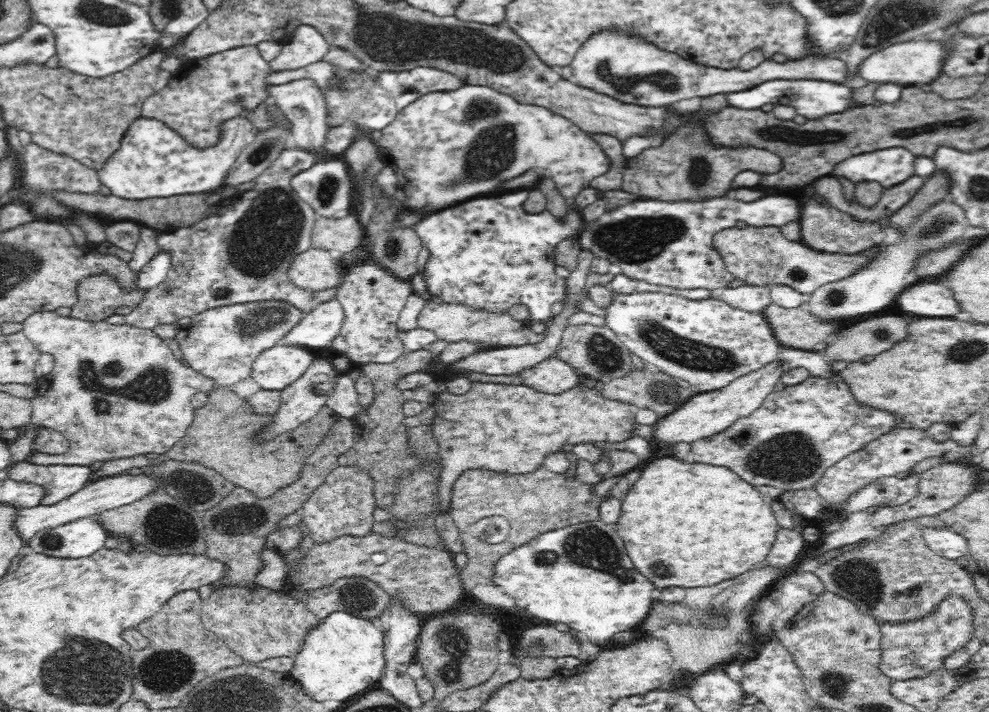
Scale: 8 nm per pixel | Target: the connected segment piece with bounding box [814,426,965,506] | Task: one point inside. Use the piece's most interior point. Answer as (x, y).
(896, 452)

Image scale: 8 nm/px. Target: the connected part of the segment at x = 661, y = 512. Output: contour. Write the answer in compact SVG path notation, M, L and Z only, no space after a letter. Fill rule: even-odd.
M657 456L654 461L646 463L645 467L641 469L642 476L640 480L628 490L628 494L622 498L621 501L621 513L619 519L615 523L616 534L624 540L626 544L626 552L628 556L632 558L634 566L638 568L640 574L644 574L646 578L650 578L654 582L656 588L668 588L669 586L682 586L684 588L694 588L694 586L712 586L712 584L718 584L722 580L728 580L728 578L734 578L746 570L750 570L754 564L762 562L774 540L776 540L776 532L778 532L778 522L774 518L774 512L770 508L770 504L764 502L762 494L756 490L755 486L744 481L740 476L736 476L732 470L725 466L710 466L711 463L686 463L680 462L677 458Z

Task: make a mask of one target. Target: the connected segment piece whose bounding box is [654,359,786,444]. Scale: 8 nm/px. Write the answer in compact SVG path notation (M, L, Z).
M776 359L750 374L736 378L728 383L728 386L721 387L720 390L699 392L690 396L680 407L672 411L672 414L660 417L654 424L656 425L654 438L658 442L666 442L666 444L679 442L692 444L694 441L715 436L715 434L732 426L739 418L746 417L752 414L756 408L760 408L766 396L780 387L780 376L785 371L780 365L780 359Z

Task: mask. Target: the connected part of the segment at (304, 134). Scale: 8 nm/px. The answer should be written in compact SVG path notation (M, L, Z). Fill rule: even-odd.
M308 78L296 79L279 85L269 85L266 91L270 99L279 106L282 115L289 120L291 136L297 146L304 151L322 156L326 133L329 129L326 123L328 109L326 109L326 99L322 95L322 89L316 85L316 81Z

